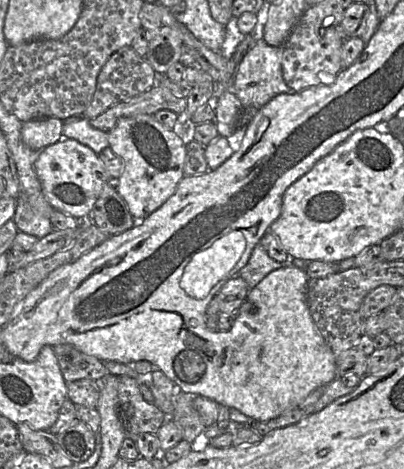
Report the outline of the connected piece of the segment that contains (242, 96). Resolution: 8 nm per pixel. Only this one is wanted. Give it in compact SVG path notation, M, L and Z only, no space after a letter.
M264 39L258 40L245 55L232 84L232 92L241 101L243 108L259 109L279 94L295 93L283 79L281 57L282 46L270 46Z

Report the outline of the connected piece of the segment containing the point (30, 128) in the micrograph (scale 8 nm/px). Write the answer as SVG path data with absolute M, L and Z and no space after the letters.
M45 117L22 123L21 136L24 144L40 152L63 138L64 121L56 117Z

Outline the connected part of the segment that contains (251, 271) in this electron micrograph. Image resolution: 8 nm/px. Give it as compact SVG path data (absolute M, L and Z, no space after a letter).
M258 243L250 256L247 264L239 271L238 275L245 280L249 289L254 288L259 282L261 282L270 272L282 268L284 266L290 266L290 262L300 258L287 259L285 262L278 262L272 259L262 244Z

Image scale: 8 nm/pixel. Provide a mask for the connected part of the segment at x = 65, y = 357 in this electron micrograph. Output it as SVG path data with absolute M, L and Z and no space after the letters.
M59 344L53 349L67 383L81 379L99 381L108 373L103 361L81 352L73 345Z

